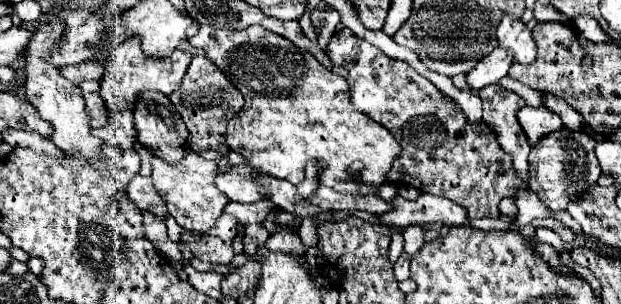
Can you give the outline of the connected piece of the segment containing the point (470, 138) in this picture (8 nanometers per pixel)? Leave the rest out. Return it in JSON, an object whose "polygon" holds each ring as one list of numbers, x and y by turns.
{"polygon":[[341,29,331,37,327,43,325,53,329,55,333,65,339,65,349,71,347,83,351,87,351,101,355,109,369,115,377,123,381,123,389,133,399,141,403,147,403,155,395,159,391,171,387,173,387,179,397,187,413,187,421,193,441,195,449,197,453,203,465,207,467,217,499,217,499,201,503,197,515,197,515,189,519,185,527,187,511,167,511,155,499,151,499,145,495,143,495,135,487,131,487,125,473,125,465,119,463,111,455,103,443,103,443,93,425,77,421,77,415,69,411,69,407,63,399,59,387,57,379,47,371,45,365,39,359,39,351,29]]}

